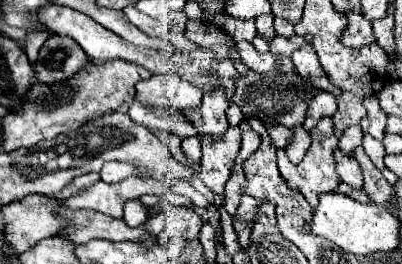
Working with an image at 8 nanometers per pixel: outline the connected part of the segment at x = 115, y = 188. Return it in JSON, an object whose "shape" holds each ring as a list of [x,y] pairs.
{"shape":[[[125,178],[117,184],[107,184],[99,180],[91,186],[91,190],[85,190],[79,196],[73,196],[65,200],[67,208],[91,208],[111,218],[123,218],[123,206],[127,200],[139,198],[145,190],[145,180],[141,178]]]}

